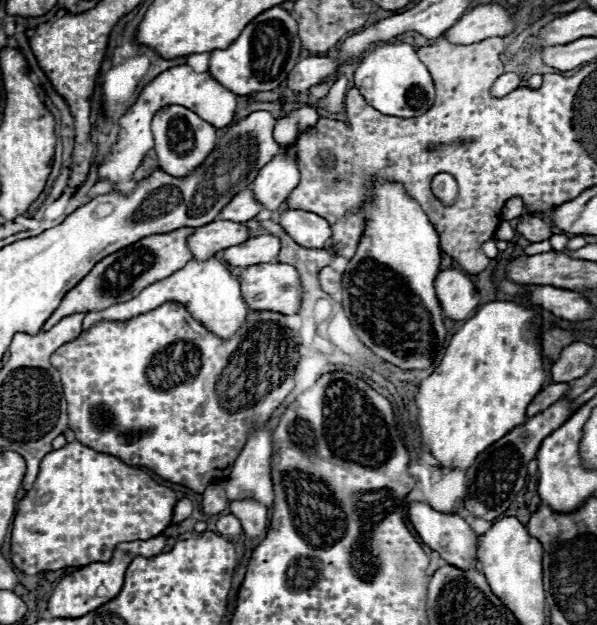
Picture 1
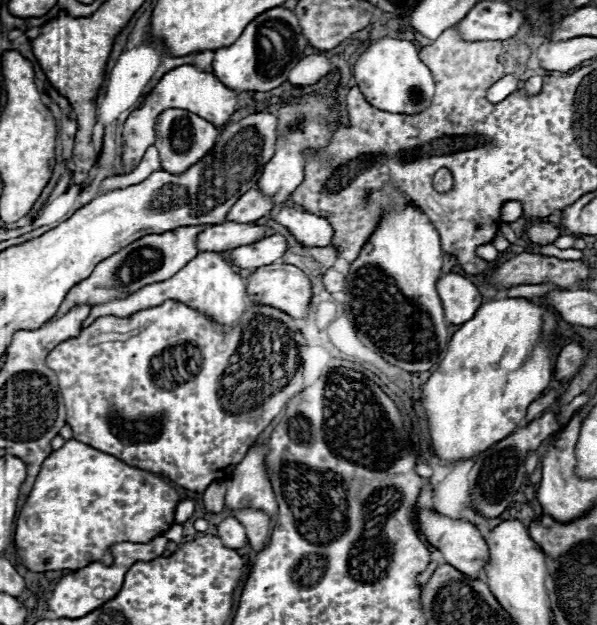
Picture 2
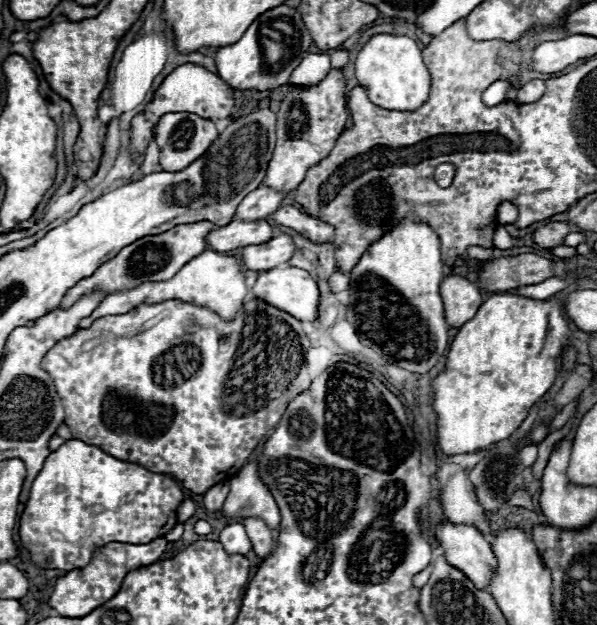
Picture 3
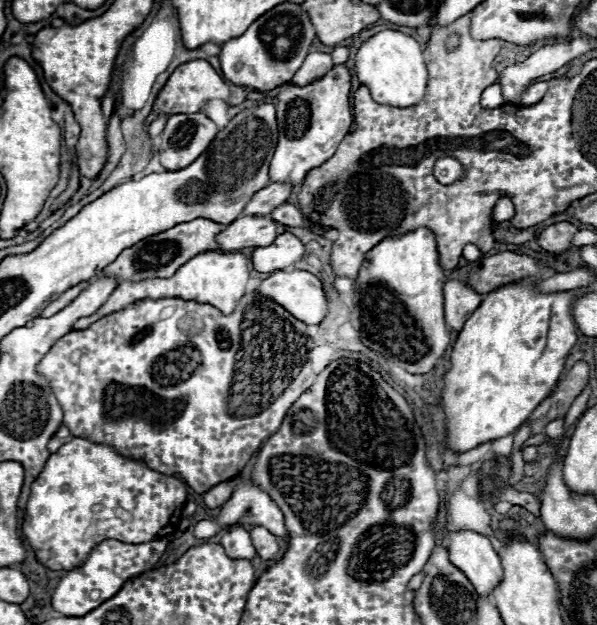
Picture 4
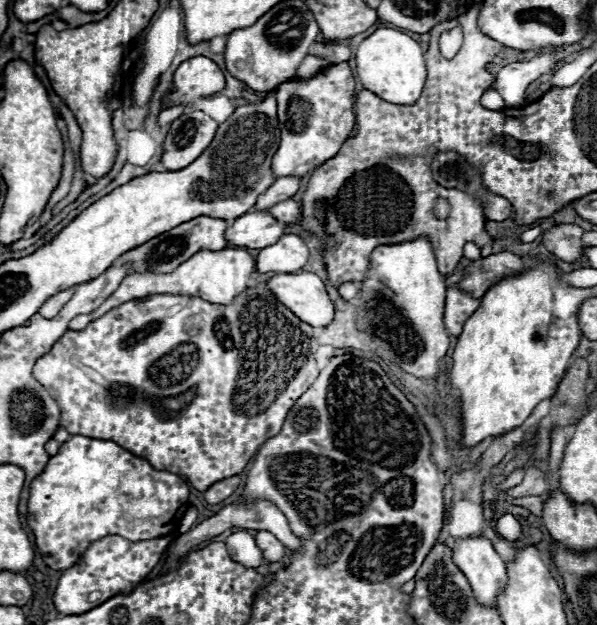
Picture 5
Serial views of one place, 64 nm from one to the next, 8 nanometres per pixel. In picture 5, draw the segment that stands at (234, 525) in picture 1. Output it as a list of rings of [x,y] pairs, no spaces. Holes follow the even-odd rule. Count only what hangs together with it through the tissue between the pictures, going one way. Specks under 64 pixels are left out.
[[[244,530],[234,532],[232,536],[228,536],[226,538],[226,548],[228,548],[228,554],[230,554],[232,560],[242,562],[248,568],[256,568],[262,562],[262,552],[256,546],[254,536],[250,536]]]

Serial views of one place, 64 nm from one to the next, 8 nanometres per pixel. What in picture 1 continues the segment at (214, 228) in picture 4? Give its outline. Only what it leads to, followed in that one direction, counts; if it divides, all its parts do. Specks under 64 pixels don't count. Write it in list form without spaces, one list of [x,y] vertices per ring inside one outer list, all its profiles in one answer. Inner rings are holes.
[[[178,228],[168,234],[146,236],[110,256],[106,256],[92,268],[92,272],[88,272],[88,276],[84,276],[84,280],[80,280],[80,284],[76,284],[64,296],[64,300],[60,302],[56,312],[52,312],[52,316],[44,322],[42,330],[46,332],[48,328],[52,328],[52,324],[56,324],[56,320],[62,320],[64,316],[72,316],[72,312],[86,314],[86,312],[94,312],[100,308],[108,308],[110,304],[130,300],[132,296],[138,296],[148,284],[154,284],[156,280],[162,280],[166,276],[170,276],[172,272],[180,270],[186,262],[192,260],[192,254],[186,246],[186,238],[192,232],[194,232],[194,228]]]

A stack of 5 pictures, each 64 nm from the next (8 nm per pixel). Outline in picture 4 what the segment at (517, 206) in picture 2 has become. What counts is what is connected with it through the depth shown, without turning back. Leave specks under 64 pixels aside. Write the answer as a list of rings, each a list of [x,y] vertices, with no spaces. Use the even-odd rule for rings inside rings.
[[[500,198],[494,206],[494,212],[492,212],[494,220],[496,222],[506,222],[506,220],[512,220],[514,218],[514,204],[508,200],[508,198]]]

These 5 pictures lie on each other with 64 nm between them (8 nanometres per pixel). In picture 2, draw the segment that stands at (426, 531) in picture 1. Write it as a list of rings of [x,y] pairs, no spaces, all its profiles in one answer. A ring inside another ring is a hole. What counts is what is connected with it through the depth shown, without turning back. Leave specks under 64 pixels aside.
[[[416,508],[416,522],[420,526],[420,532],[426,536],[426,540],[444,554],[444,558],[450,566],[458,568],[460,572],[464,572],[470,578],[482,576],[482,568],[488,560],[488,546],[486,546],[484,538],[480,536],[480,532],[474,528],[474,524],[470,524],[466,520],[452,520],[448,516],[440,516],[438,512],[426,510],[426,508]]]

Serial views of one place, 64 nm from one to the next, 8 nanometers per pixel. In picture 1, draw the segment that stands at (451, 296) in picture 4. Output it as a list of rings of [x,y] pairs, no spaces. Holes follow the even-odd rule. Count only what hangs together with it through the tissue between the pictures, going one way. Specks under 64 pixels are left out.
[[[440,270],[434,280],[434,288],[444,316],[450,320],[464,320],[480,302],[472,280],[460,270]]]

